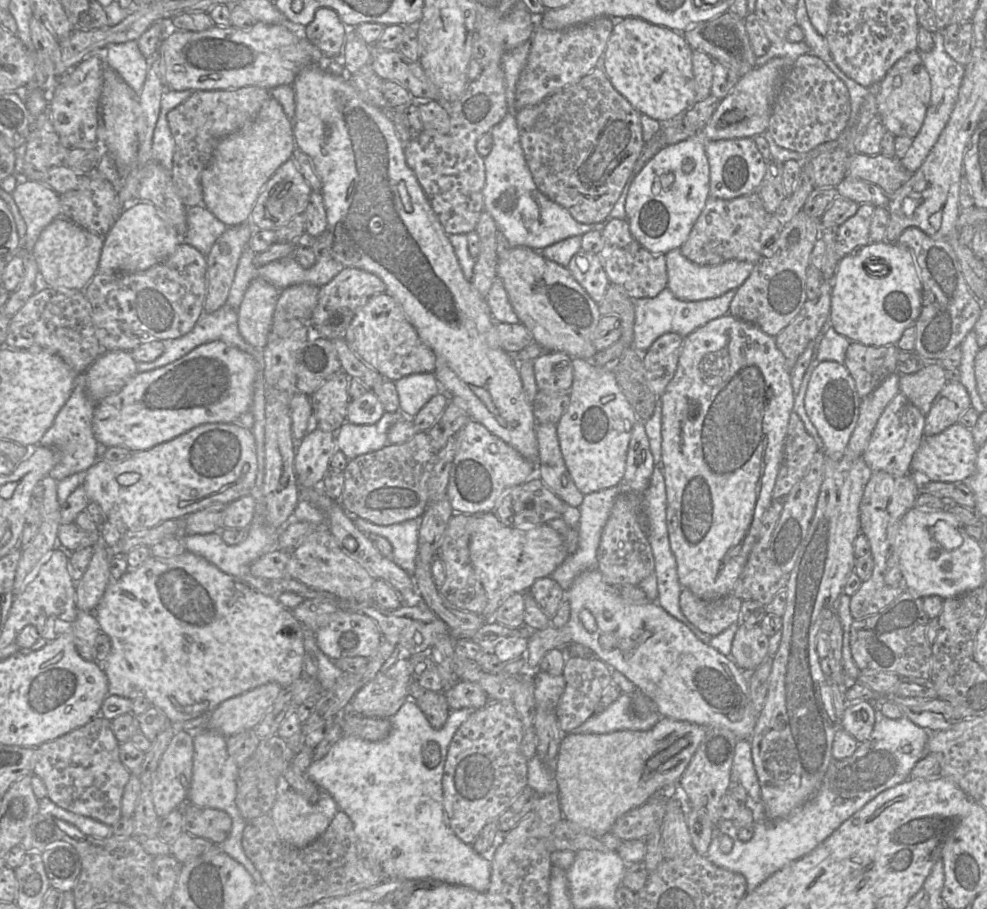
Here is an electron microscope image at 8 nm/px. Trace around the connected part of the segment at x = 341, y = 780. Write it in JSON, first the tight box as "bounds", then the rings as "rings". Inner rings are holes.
{"bounds":[307,697,491,893],"rings":[[[408,697],[407,701],[402,705],[398,712],[390,718],[391,732],[388,735],[388,737],[378,742],[363,740],[354,736],[343,738],[332,746],[332,748],[324,758],[322,758],[319,761],[313,761],[313,763],[307,769],[308,778],[312,780],[315,784],[317,784],[317,786],[321,790],[328,792],[336,801],[339,810],[345,812],[349,816],[353,823],[355,834],[358,838],[357,844],[358,853],[363,858],[366,858],[368,861],[377,861],[379,863],[384,872],[385,881],[434,880],[452,885],[468,886],[481,893],[484,893],[488,890],[491,876],[490,855],[478,854],[473,849],[471,844],[464,843],[456,836],[456,834],[448,825],[448,818],[443,807],[442,778],[448,754],[448,748],[456,731],[468,719],[468,717],[471,715],[473,711],[475,710],[470,708],[451,710],[444,726],[441,729],[434,729],[428,722],[426,716],[423,714],[421,709],[417,706],[416,700],[413,700],[412,698]],[[428,741],[434,741],[439,745],[441,752],[441,758],[439,763],[436,763],[436,760],[426,762],[426,758],[423,757],[422,754],[423,746]]]}

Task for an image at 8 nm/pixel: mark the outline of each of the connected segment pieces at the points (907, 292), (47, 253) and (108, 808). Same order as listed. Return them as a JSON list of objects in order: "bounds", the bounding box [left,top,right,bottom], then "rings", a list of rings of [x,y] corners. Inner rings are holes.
[{"bounds":[829,242,922,347],"rings":[[[870,242],[839,260],[832,284],[829,319],[836,332],[850,341],[875,347],[896,345],[904,330],[910,325],[915,325],[921,307],[922,284],[914,255],[910,249],[901,247],[896,242]],[[870,259],[883,260],[888,267],[887,272],[885,274],[875,272],[870,268]]]},{"bounds":[33,216,103,290],"rings":[[[60,216],[43,229],[33,247],[33,255],[47,286],[84,290],[98,272],[102,247],[103,236],[89,232]]]},{"bounds":[33,715,131,826],"rings":[[[99,715],[84,726],[38,746],[33,775],[43,781],[47,797],[59,807],[112,826],[122,816],[124,788],[131,776],[120,760],[119,745],[111,721]]]}]

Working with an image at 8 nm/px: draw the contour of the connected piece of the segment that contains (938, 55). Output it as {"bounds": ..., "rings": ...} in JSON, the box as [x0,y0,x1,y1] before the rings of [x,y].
{"bounds":[900,29,964,173],"rings":[[[938,29],[932,34],[934,42],[932,50],[929,52],[920,52],[923,64],[929,74],[931,96],[922,127],[916,137],[913,138],[912,145],[904,158],[900,159],[903,167],[910,173],[914,173],[920,168],[945,128],[957,102],[959,89],[964,77],[964,66],[954,61],[944,49],[942,30]]]}

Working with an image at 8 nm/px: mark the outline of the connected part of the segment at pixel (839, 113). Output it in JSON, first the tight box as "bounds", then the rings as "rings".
{"bounds":[767,56,850,152],"rings":[[[799,56],[787,70],[778,88],[767,131],[775,143],[796,152],[808,152],[816,146],[836,140],[850,117],[847,87],[817,56]]]}

